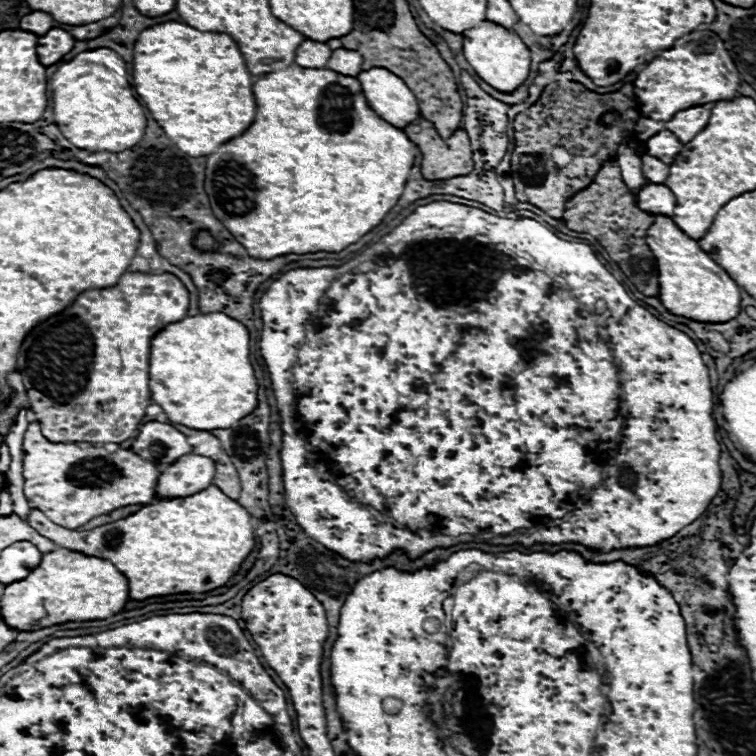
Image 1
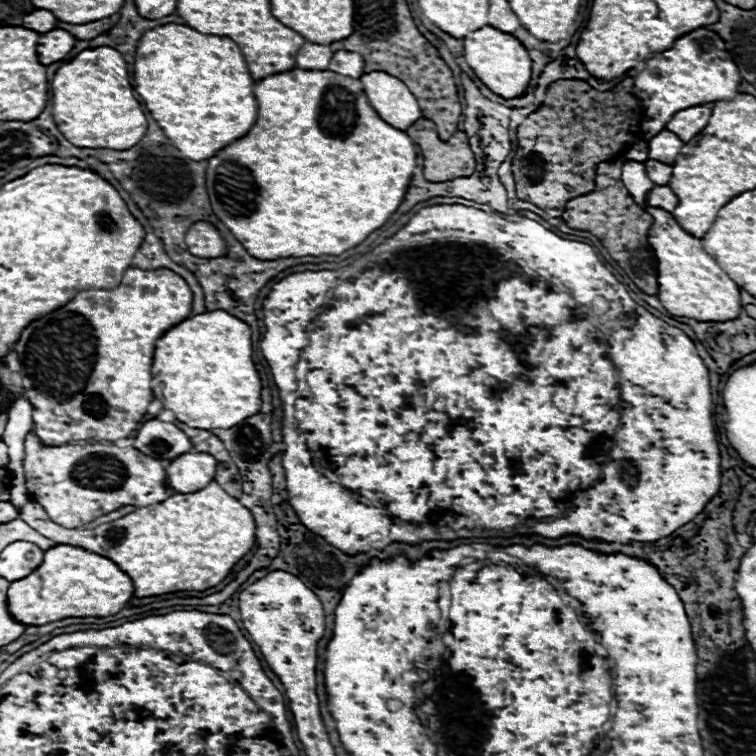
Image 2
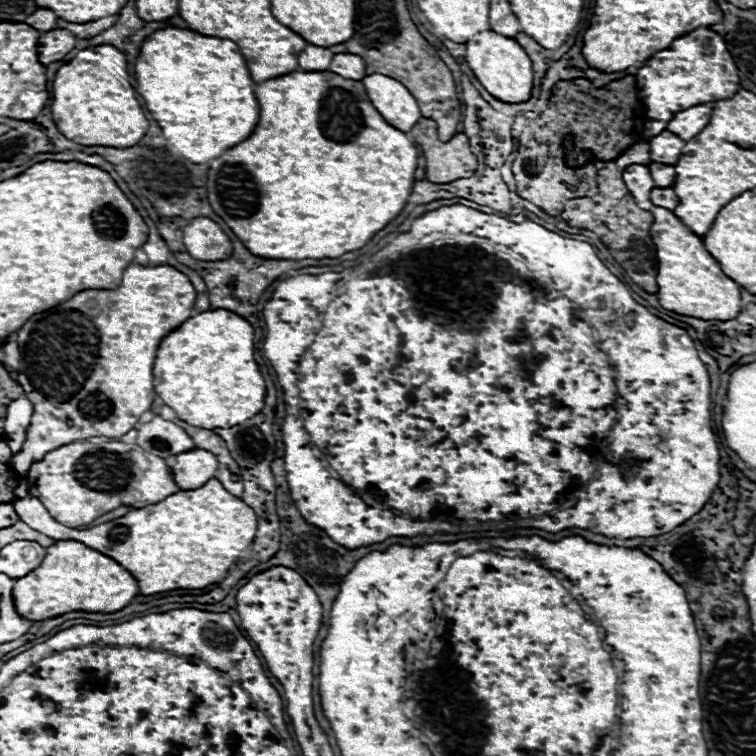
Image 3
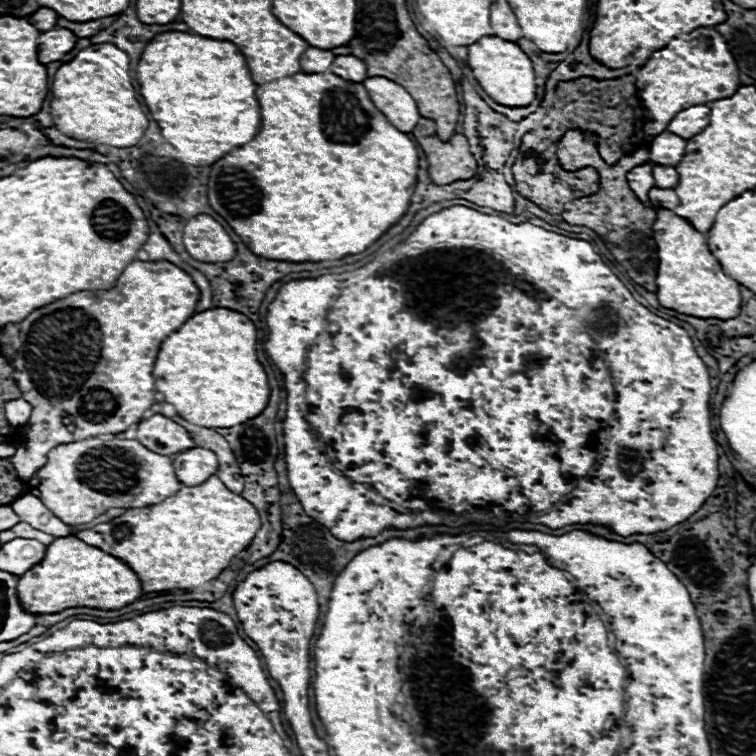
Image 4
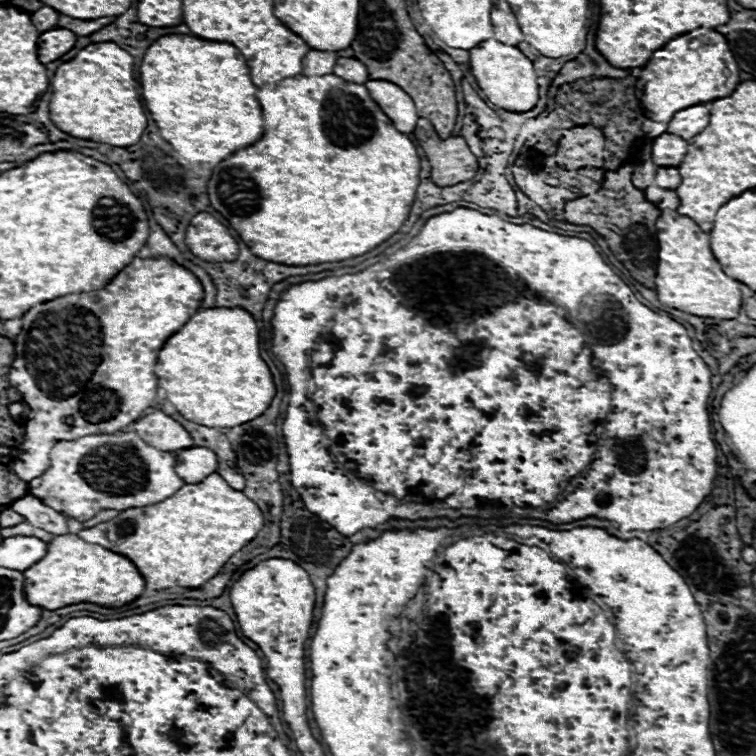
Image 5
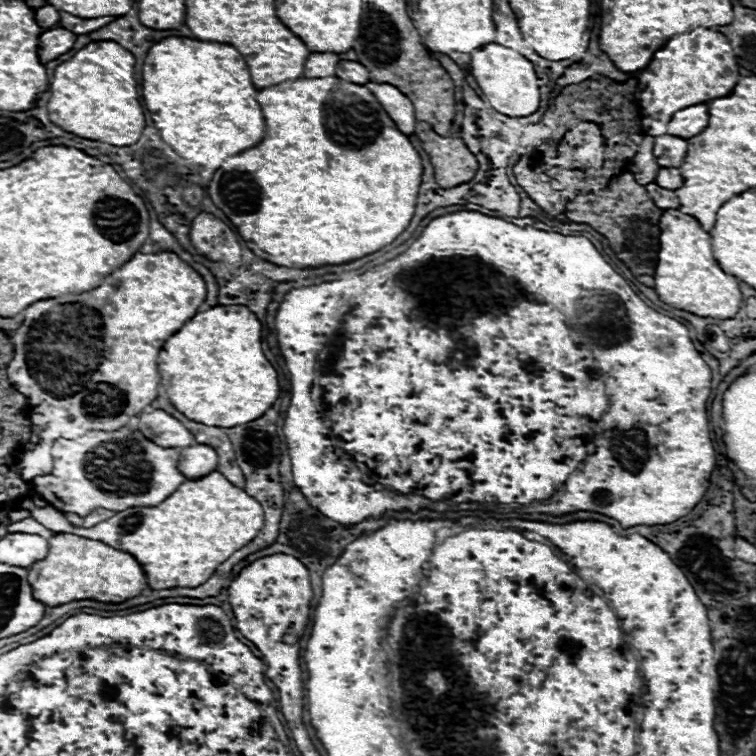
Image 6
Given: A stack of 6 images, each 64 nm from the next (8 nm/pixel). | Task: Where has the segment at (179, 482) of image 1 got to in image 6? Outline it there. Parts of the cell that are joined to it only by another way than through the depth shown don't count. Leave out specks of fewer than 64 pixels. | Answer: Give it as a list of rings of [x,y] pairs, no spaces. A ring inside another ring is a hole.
[[[196,444],[196,446],[180,450],[178,470],[184,472],[188,480],[200,478],[200,476],[216,470],[216,464],[218,464],[218,456],[216,456],[216,450],[212,446]]]

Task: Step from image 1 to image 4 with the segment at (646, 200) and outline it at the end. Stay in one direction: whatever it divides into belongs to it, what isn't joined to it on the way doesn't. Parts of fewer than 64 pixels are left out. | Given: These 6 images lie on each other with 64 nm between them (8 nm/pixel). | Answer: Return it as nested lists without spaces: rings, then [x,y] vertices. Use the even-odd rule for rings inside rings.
[[[652,188],[648,192],[648,198],[650,202],[656,206],[656,208],[668,208],[668,210],[674,210],[678,206],[678,198],[676,198],[676,192],[674,190],[662,190],[662,188]]]

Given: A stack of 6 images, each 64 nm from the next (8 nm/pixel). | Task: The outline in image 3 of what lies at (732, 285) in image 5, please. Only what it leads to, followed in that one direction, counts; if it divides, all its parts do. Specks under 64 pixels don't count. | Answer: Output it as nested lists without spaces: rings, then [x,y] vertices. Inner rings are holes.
[[[632,164],[624,170],[622,178],[630,194],[636,198],[638,206],[642,206],[644,210],[650,210],[656,218],[650,234],[656,244],[656,256],[658,256],[656,296],[658,296],[660,306],[664,306],[666,310],[678,312],[678,314],[700,318],[700,320],[736,318],[740,314],[740,286],[720,270],[720,264],[716,262],[716,258],[712,258],[712,254],[708,254],[708,250],[704,248],[702,236],[692,234],[692,230],[688,230],[672,212],[652,206],[650,198],[644,200],[644,194],[648,194],[646,188],[656,186],[650,176],[650,168],[642,164]]]

